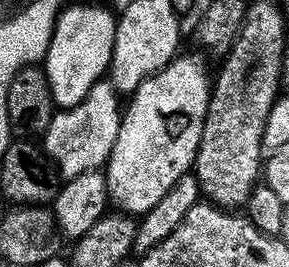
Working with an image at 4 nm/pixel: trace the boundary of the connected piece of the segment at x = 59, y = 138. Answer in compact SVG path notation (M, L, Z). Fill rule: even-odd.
M102 78L91 86L83 102L54 111L43 133L43 151L60 175L62 172L65 178L75 177L93 169L100 169L108 161L123 115L123 104L117 99L117 89L108 79Z

